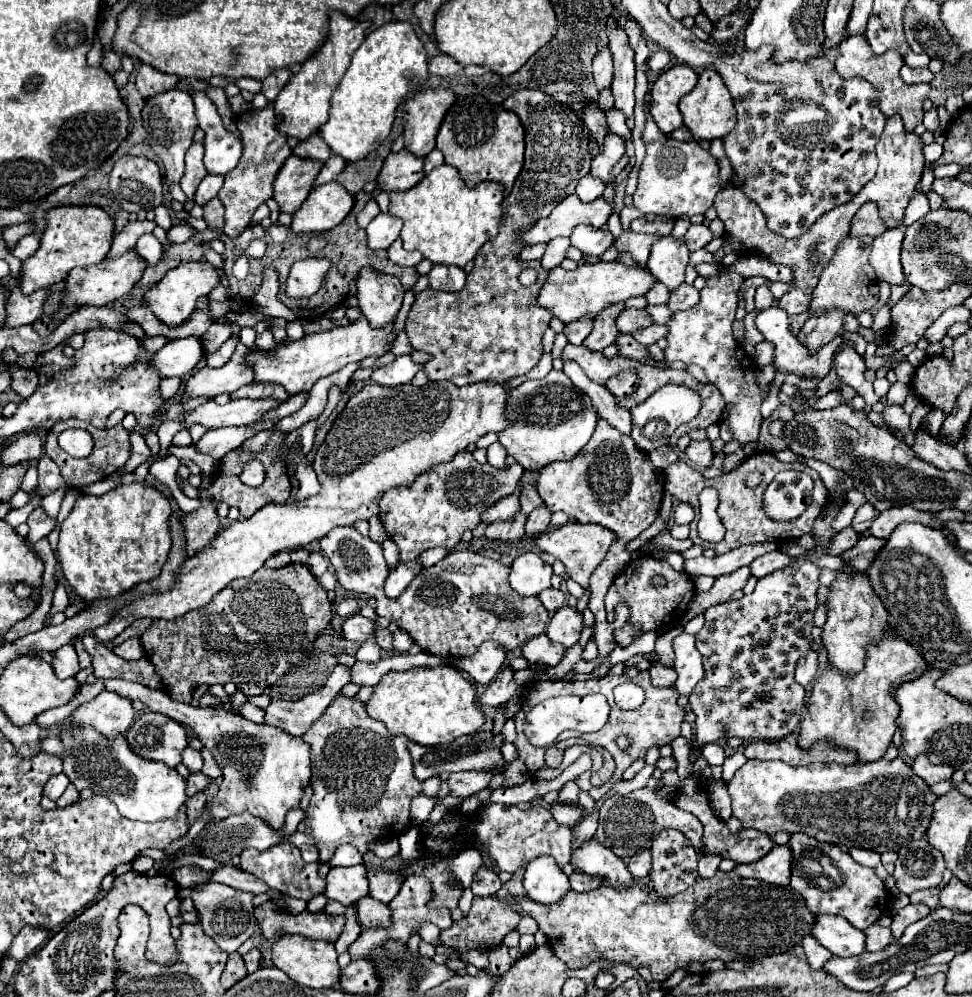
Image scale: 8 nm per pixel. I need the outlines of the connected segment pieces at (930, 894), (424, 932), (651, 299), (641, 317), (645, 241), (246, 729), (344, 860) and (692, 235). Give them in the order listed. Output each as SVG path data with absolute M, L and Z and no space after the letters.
M928 888L928 890L916 890L914 894L910 894L910 902L916 904L916 902L922 902L926 904L928 908L936 908L938 906L938 894L940 890L938 888Z
M422 922L420 924L422 928L420 928L420 936L422 936L422 940L426 940L426 942L430 942L430 944L438 944L438 936L440 936L440 930L436 928L436 926L432 926L430 922L426 924L426 922Z
M656 282L656 286L646 294L648 304L666 304L668 302L668 288L660 282Z
M626 308L622 310L622 314L618 316L616 320L618 324L618 330L624 332L624 334L632 334L640 328L648 328L654 324L652 316L646 312L646 310L634 310L634 308Z
M622 230L620 238L616 240L616 250L620 254L630 254L634 262L638 262L640 266L646 266L650 246L654 240L656 236L650 236L650 234L636 234L632 230Z
M104 680L106 690L112 690L128 700L140 700L152 712L166 714L168 718L194 730L196 738L210 750L214 760L222 770L222 784L218 794L210 800L210 808L204 808L194 820L190 830L181 838L174 840L163 850L166 856L173 857L184 847L192 844L198 832L208 824L210 818L222 820L232 814L242 814L248 810L272 826L284 826L284 816L292 806L298 806L304 788L310 784L310 746L300 738L292 736L282 728L268 724L254 724L236 712L214 710L214 708L194 708L192 704L172 700L166 690L150 690L144 684L128 680Z
M342 844L336 849L332 859L320 863L319 874L322 878L325 878L332 867L353 866L360 863L363 863L362 854L351 844Z
M700 224L700 226L690 226L688 228L688 232L686 232L686 246L688 246L688 250L690 252L694 252L694 250L698 250L698 248L704 248L714 236L712 236L712 232L710 232L710 228L706 226L706 224Z

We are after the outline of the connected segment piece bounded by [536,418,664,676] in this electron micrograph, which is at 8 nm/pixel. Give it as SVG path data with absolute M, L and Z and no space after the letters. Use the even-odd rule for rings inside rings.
M602 418L596 424L596 430L584 446L584 450L568 460L568 462L554 462L552 466L546 466L544 472L540 472L540 478L536 482L536 490L544 504L552 512L566 512L570 518L578 522L594 522L614 532L616 542L609 548L606 557L590 576L590 602L588 608L596 616L596 646L598 646L598 666L594 668L596 676L606 676L612 668L612 664L606 660L608 654L616 648L612 630L614 626L606 622L604 612L604 596L608 592L608 586L612 584L612 578L624 570L624 566L630 562L630 552L626 550L628 542L638 538L640 532L644 532L658 516L662 492L664 492L664 474L660 472L660 492L658 492L658 470L652 466L650 458L640 452L630 436L620 434L616 428L612 428Z

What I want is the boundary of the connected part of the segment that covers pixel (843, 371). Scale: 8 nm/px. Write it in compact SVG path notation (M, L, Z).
M842 344L838 348L836 358L834 358L834 370L836 370L840 382L852 386L866 400L868 406L878 402L878 398L874 394L874 388L872 388L872 382L864 380L864 370L866 370L864 368L864 358L852 346Z

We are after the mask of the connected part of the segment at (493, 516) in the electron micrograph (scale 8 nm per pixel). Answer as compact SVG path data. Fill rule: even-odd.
M510 494L506 498L500 498L494 506L490 506L488 510L484 510L484 514L480 514L480 520L484 524L490 524L494 520L508 520L512 518L516 512L520 512L520 502L518 502L518 494Z

